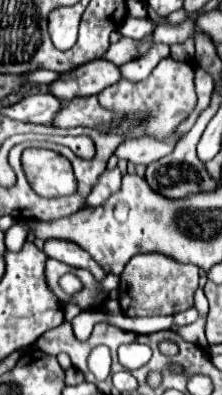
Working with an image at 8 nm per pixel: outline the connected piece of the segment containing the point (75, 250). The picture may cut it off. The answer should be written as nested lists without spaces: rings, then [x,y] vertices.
[[[49,238],[49,240],[45,240],[43,252],[45,252],[49,258],[61,260],[61,262],[65,262],[65,264],[69,264],[69,266],[75,266],[75,268],[87,268],[87,270],[91,270],[93,274],[95,274],[95,272],[105,272],[105,270],[89,256],[89,252],[85,252],[79,244],[69,242],[69,240]]]

